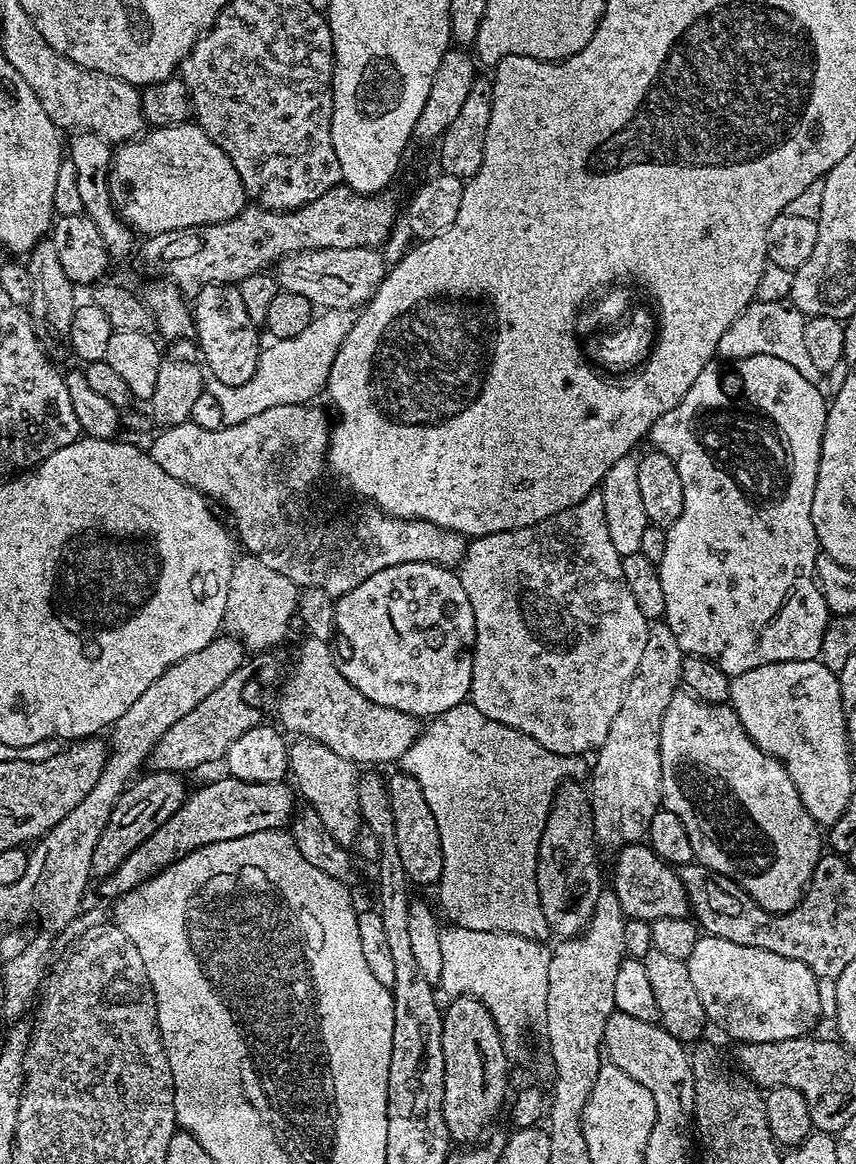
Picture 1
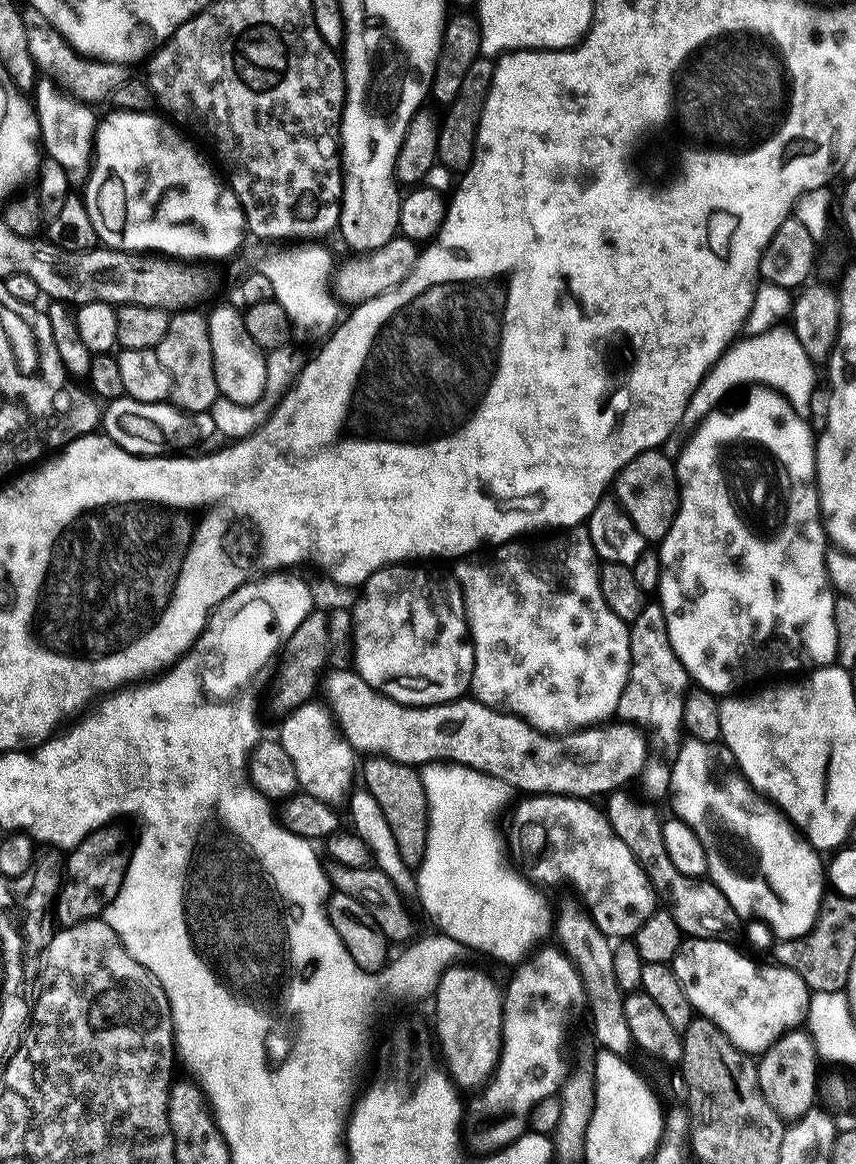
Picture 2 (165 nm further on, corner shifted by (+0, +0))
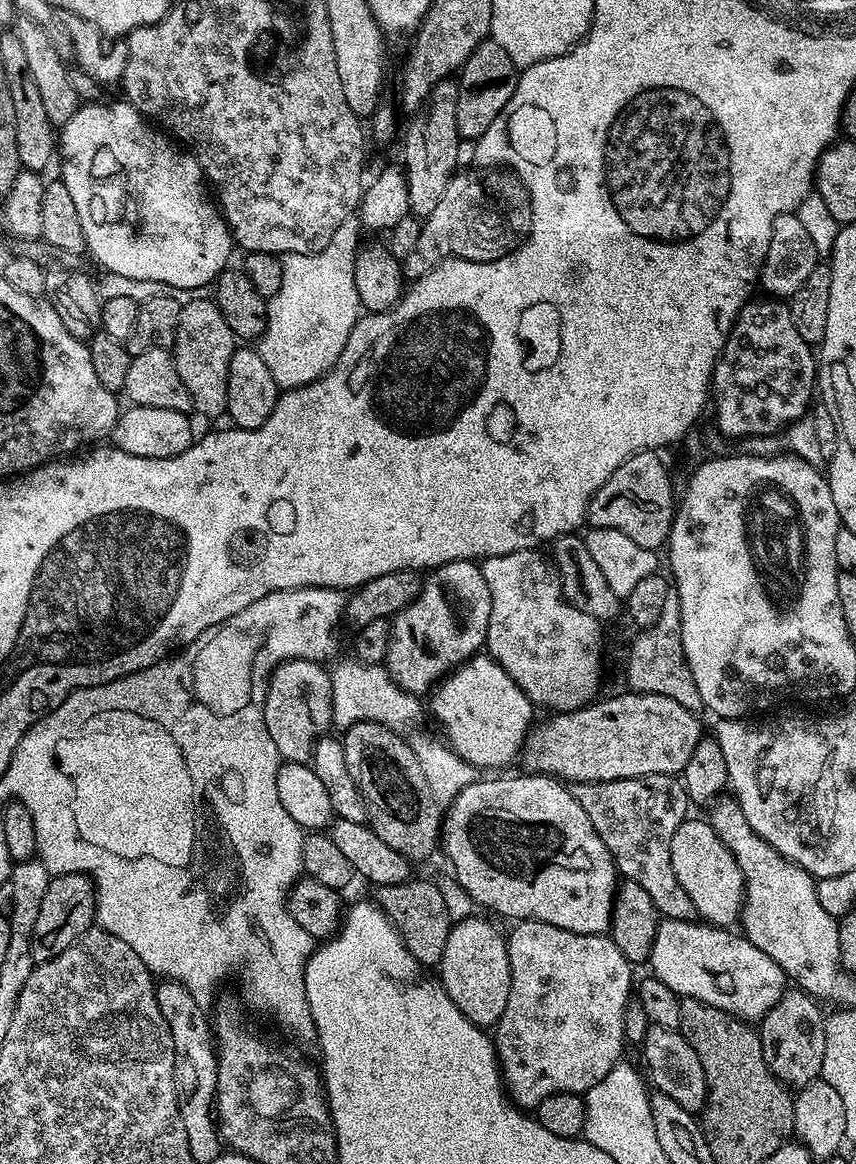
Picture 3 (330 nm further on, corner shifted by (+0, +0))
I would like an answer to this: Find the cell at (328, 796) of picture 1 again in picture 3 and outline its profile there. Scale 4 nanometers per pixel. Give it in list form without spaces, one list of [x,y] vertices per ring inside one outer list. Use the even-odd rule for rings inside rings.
[[[285,660],[268,678],[264,699],[264,721],[285,761],[308,764],[317,740],[332,724],[332,678],[323,663],[314,660]]]

